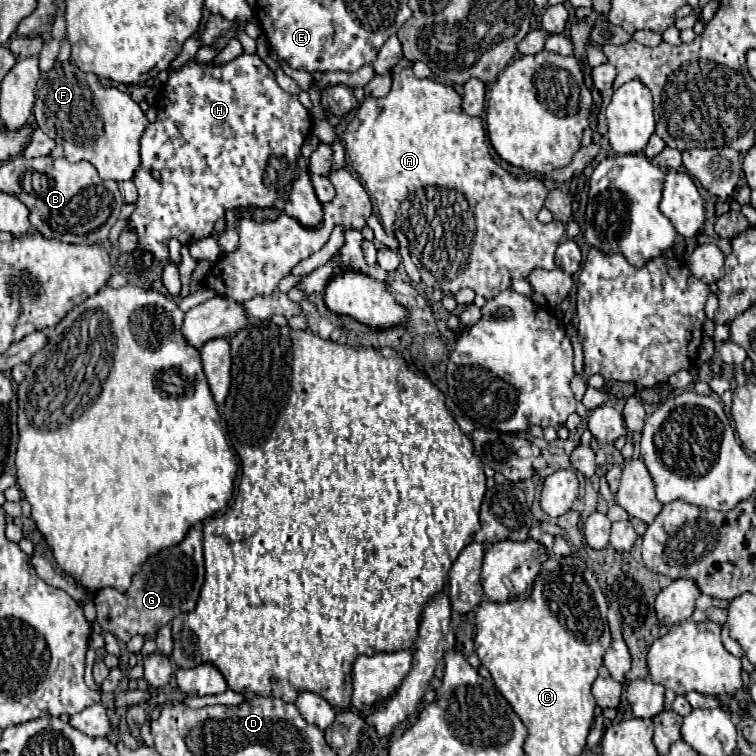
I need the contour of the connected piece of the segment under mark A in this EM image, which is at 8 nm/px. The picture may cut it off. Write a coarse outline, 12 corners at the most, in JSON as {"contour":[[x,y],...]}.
{"contour":[[392,77],[344,135],[430,289],[554,269],[540,179],[454,87]]}

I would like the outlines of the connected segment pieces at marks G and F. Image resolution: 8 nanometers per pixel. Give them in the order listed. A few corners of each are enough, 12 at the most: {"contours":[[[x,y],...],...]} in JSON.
{"contours":[[[202,527],[152,555],[128,593],[96,593],[98,623],[154,637],[196,607]],[[56,63],[38,127],[102,179],[140,167],[148,125],[128,93]]]}

